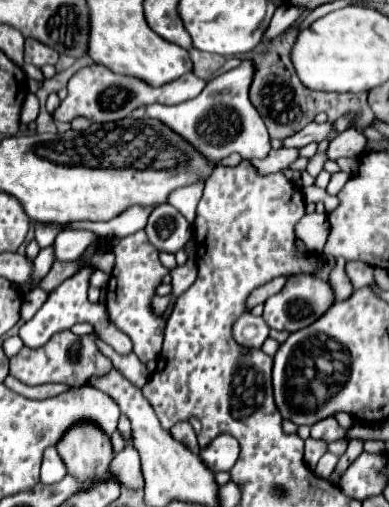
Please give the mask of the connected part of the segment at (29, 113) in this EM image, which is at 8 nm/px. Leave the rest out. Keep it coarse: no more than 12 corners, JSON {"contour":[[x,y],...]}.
{"contour":[[28,93],[22,105],[22,123],[38,115],[38,97]]}

